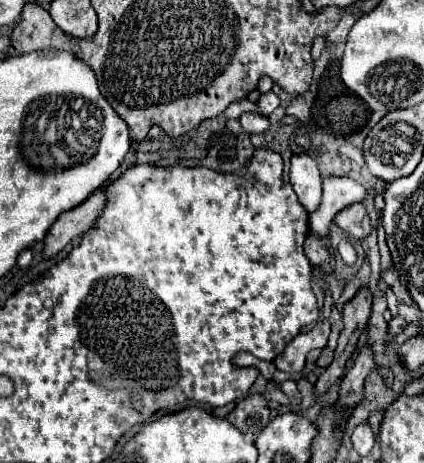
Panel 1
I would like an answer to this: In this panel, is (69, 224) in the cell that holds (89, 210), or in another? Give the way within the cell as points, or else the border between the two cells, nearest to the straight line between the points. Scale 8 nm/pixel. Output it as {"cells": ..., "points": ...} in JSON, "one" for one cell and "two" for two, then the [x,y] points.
{"cells":"one","points":[[70,225]]}

